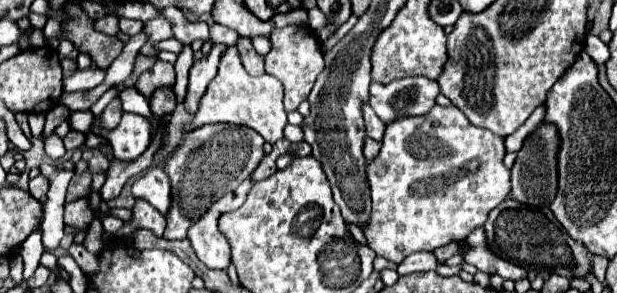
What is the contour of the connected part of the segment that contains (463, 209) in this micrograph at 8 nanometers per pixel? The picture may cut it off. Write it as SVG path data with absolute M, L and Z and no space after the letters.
M437 104L423 116L389 122L379 154L367 162L373 200L369 222L363 226L367 246L399 264L409 254L463 242L511 194L503 156L503 138L473 126L457 106Z

